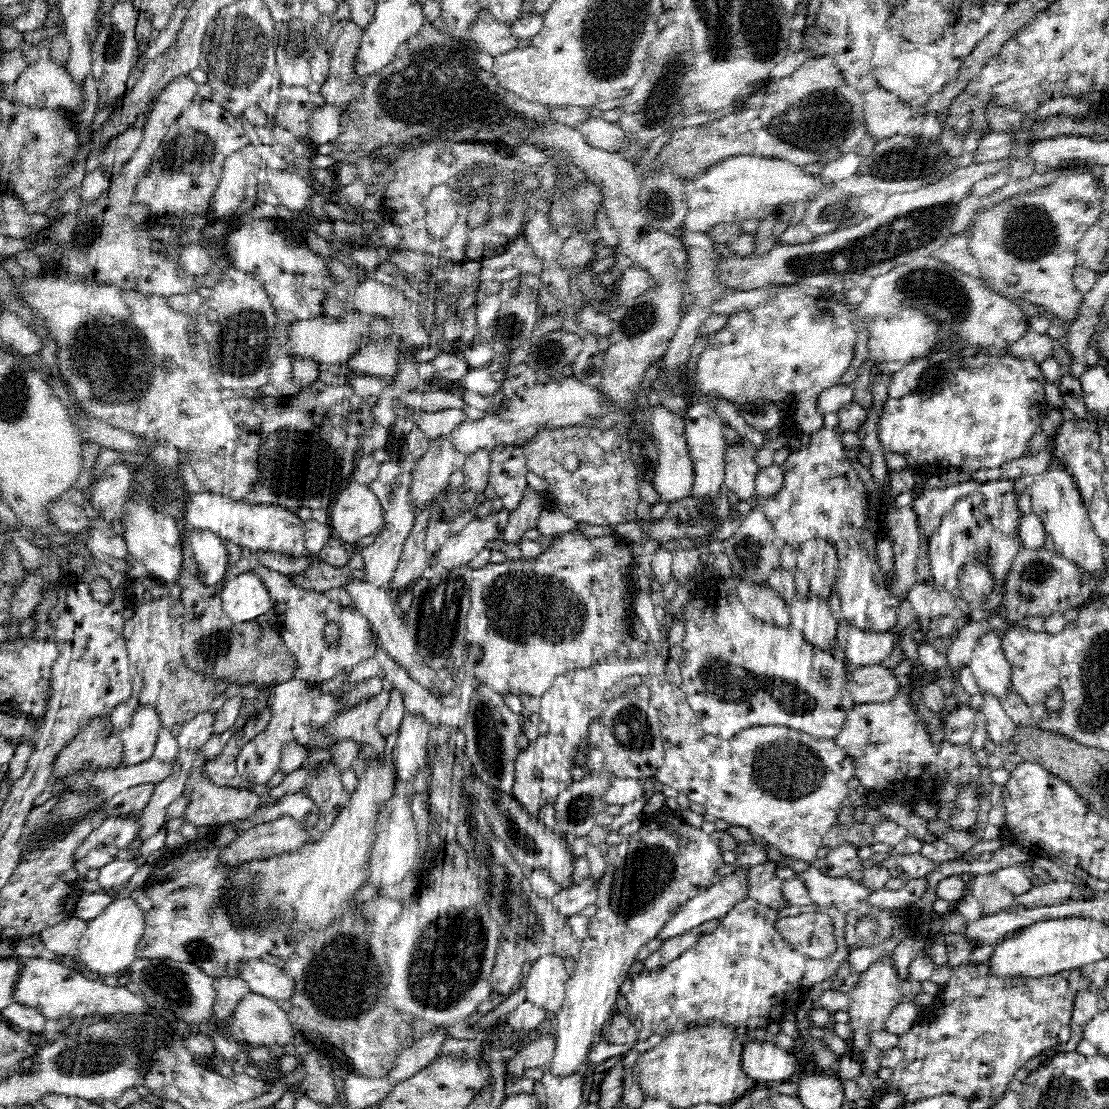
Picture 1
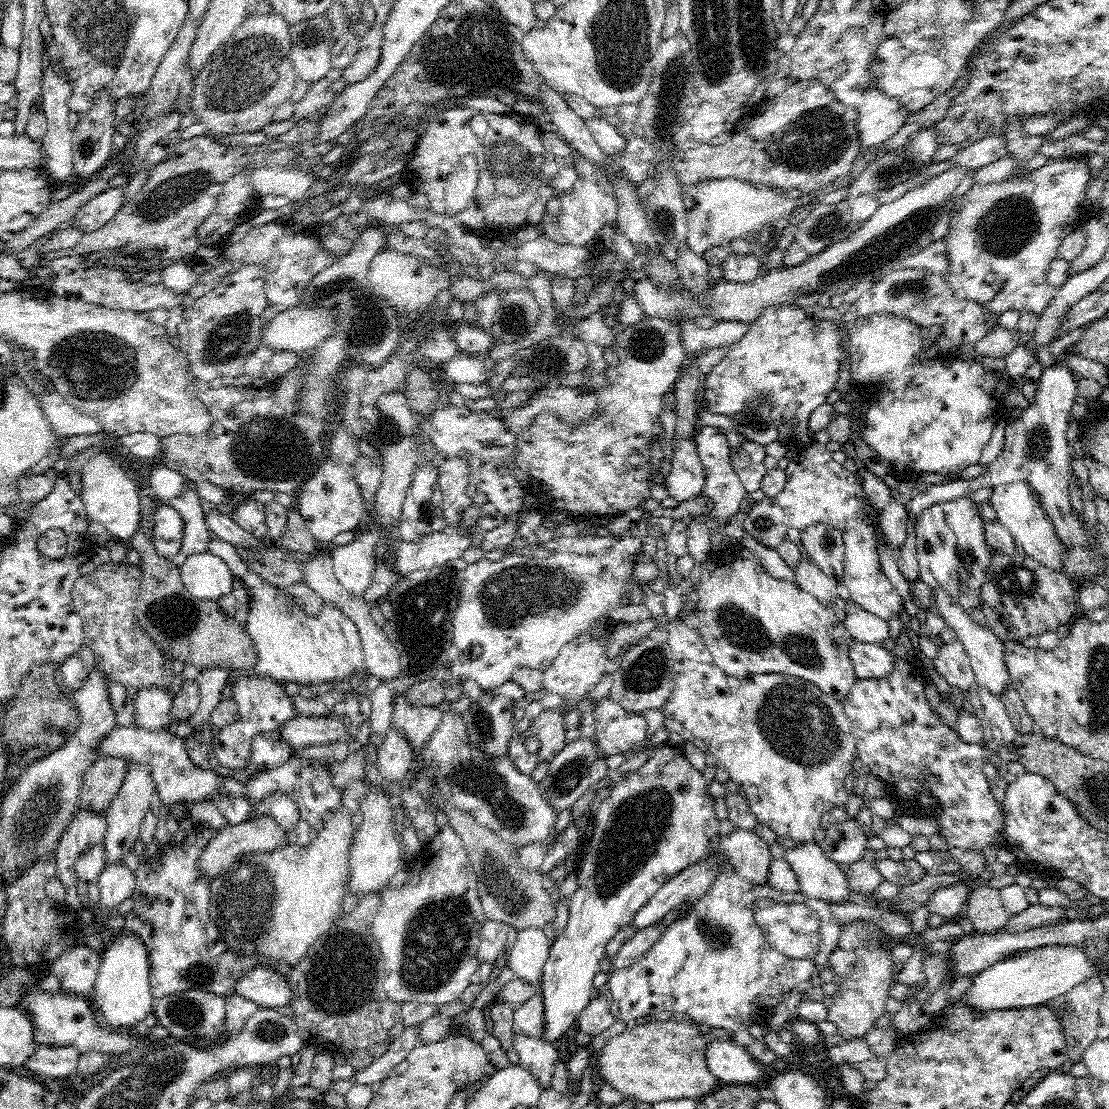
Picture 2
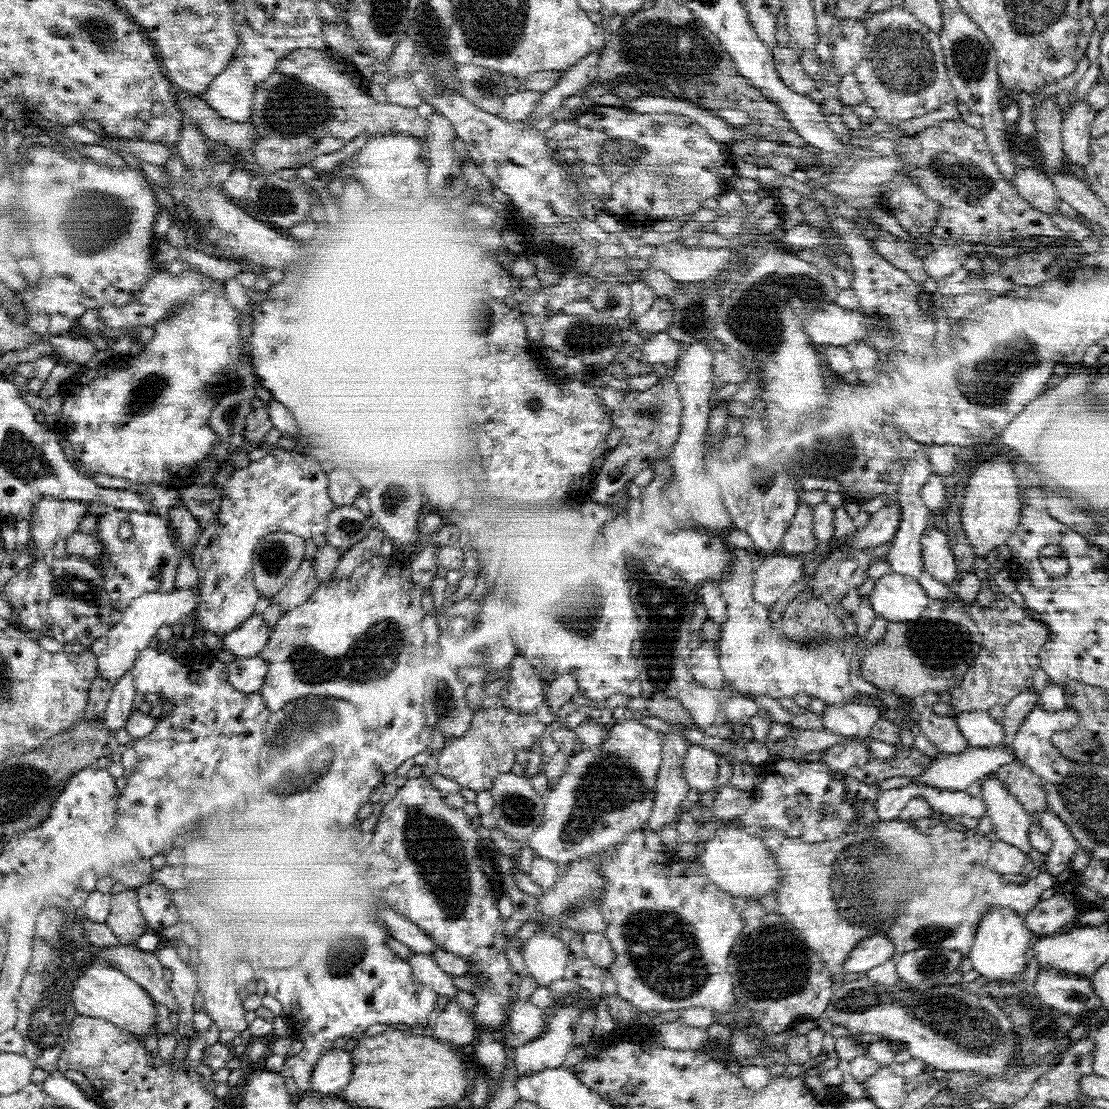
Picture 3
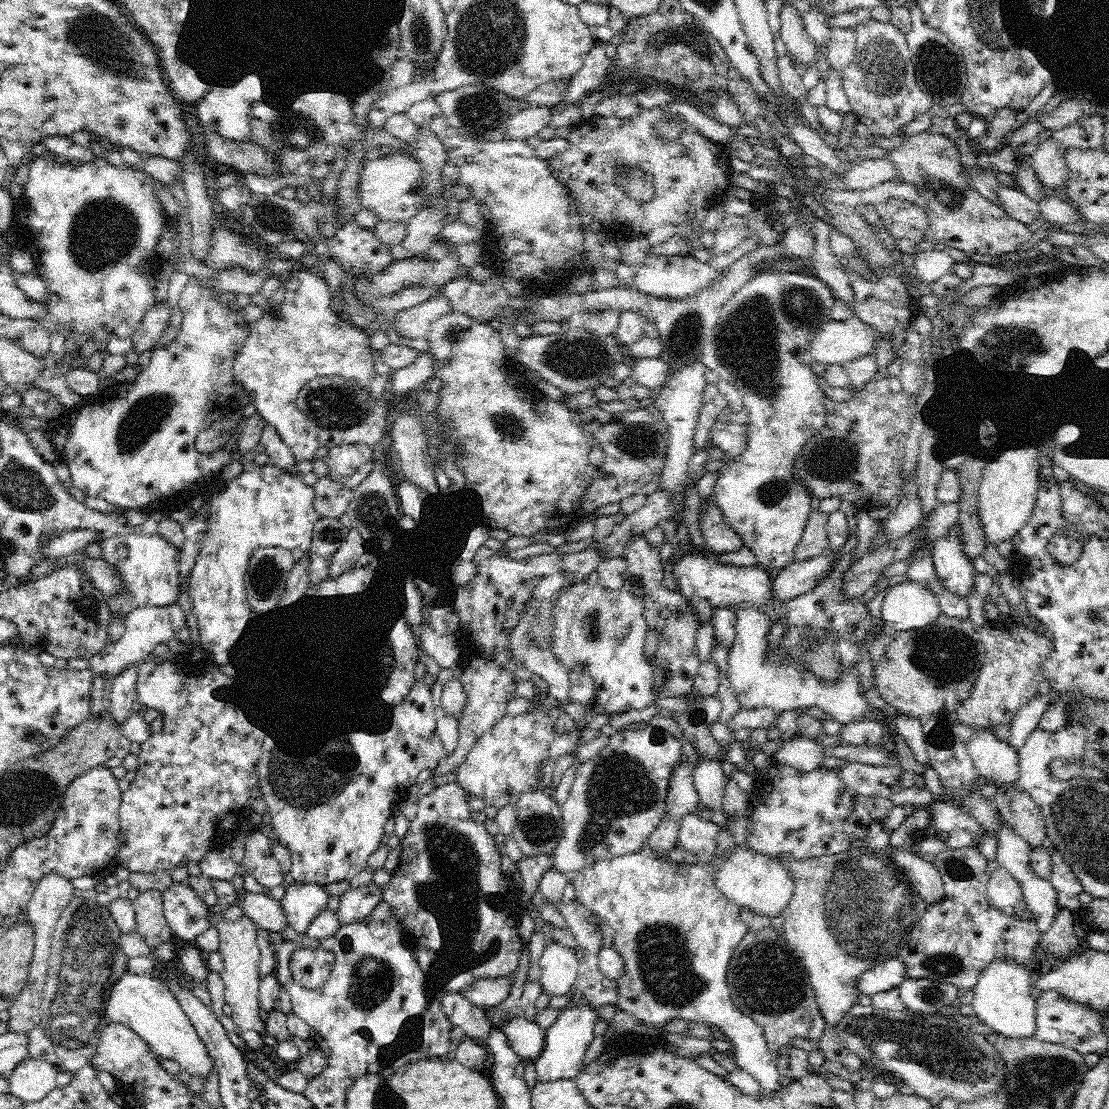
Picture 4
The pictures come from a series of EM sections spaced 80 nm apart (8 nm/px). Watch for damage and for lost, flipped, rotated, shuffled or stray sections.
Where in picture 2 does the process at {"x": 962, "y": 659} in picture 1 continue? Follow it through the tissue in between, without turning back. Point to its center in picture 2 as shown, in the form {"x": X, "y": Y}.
{"x": 955, "y": 668}

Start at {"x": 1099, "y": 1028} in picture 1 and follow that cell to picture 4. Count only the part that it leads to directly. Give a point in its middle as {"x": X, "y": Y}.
{"x": 31, "y": 1080}

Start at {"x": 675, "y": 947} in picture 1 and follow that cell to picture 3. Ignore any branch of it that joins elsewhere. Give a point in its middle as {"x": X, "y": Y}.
{"x": 425, "y": 971}

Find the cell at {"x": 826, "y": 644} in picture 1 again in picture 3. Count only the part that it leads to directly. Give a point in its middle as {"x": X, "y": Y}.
{"x": 297, "y": 590}

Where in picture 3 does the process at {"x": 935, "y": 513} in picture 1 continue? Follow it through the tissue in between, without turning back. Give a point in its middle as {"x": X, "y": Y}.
{"x": 24, "y": 460}

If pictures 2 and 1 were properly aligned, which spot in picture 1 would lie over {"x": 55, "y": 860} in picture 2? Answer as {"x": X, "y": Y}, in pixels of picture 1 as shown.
{"x": 63, "y": 858}

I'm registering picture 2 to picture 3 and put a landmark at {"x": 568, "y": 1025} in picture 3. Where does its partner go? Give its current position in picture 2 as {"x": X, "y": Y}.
{"x": 510, "y": 1016}

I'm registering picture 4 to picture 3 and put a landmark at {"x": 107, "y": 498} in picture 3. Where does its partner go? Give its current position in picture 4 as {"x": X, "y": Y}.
{"x": 105, "y": 521}

